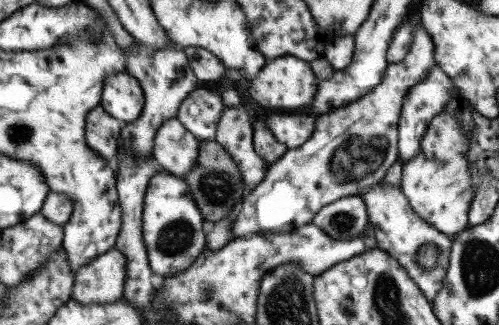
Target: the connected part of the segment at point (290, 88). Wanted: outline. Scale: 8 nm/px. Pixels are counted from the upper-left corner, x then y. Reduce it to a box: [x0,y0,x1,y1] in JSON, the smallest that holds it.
[247,56,317,111]

